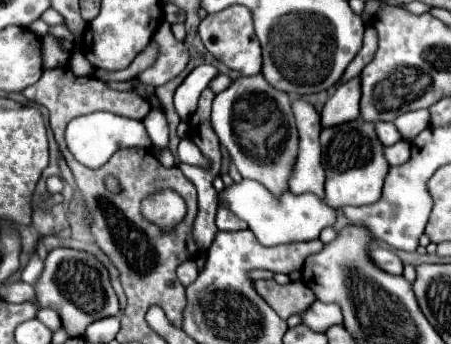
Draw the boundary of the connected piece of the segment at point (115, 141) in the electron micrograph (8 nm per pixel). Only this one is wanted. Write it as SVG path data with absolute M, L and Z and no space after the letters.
M89 113L85 117L77 117L67 125L65 131L65 139L67 139L67 147L71 147L73 157L83 163L89 169L99 169L103 167L109 157L123 147L143 147L149 149L151 147L151 139L143 127L141 121L137 119L127 119L127 117L119 117L113 113Z

